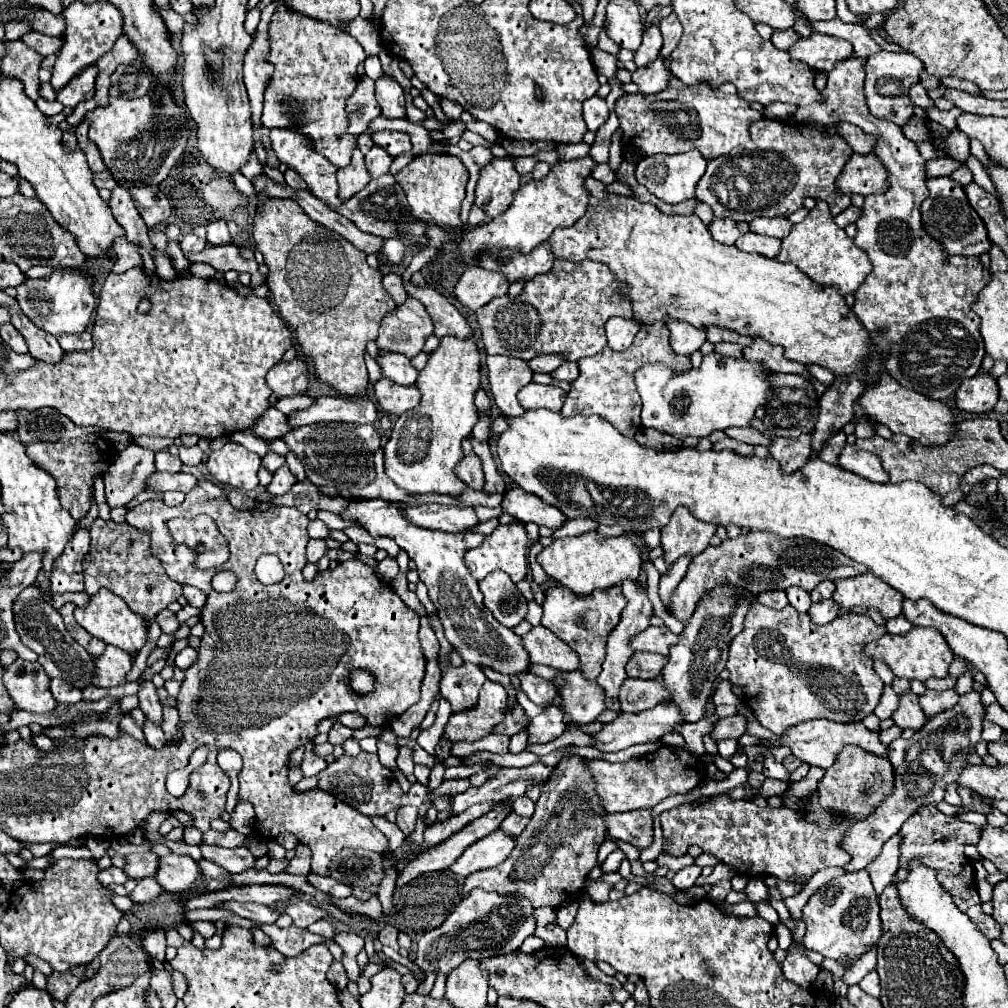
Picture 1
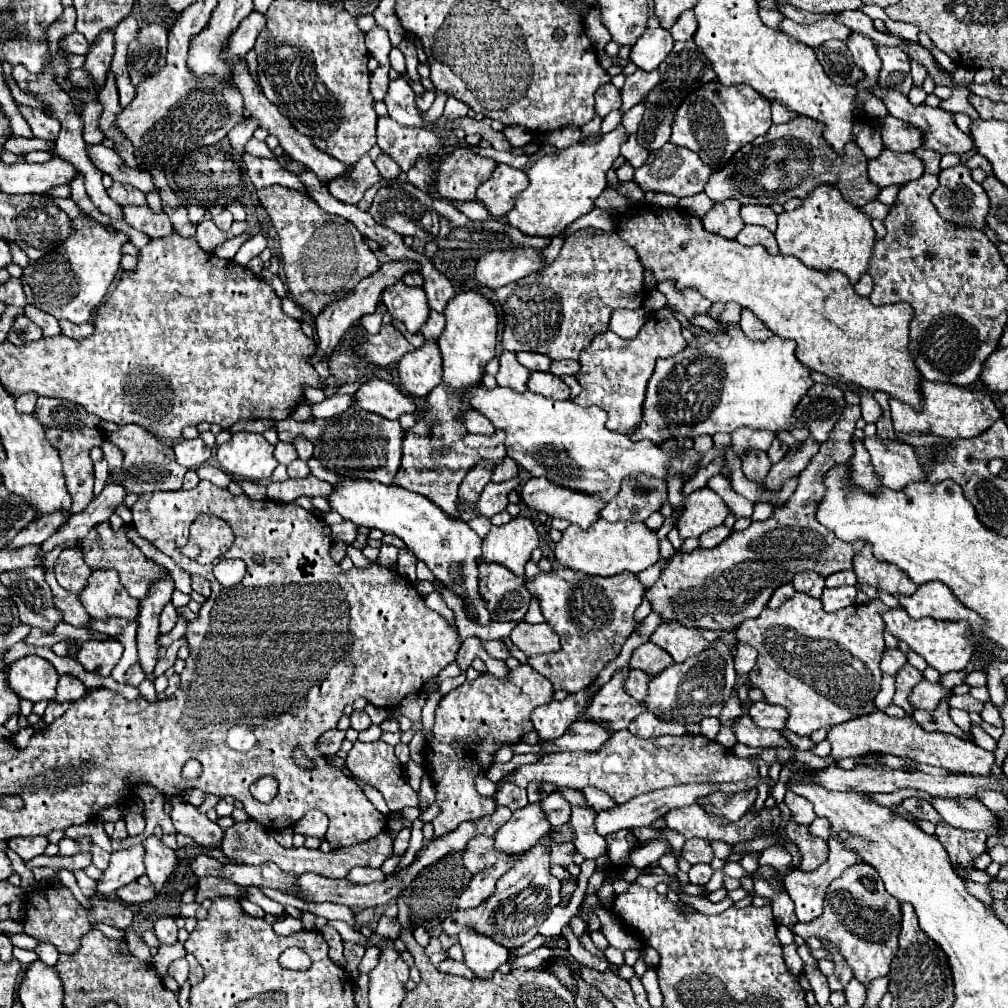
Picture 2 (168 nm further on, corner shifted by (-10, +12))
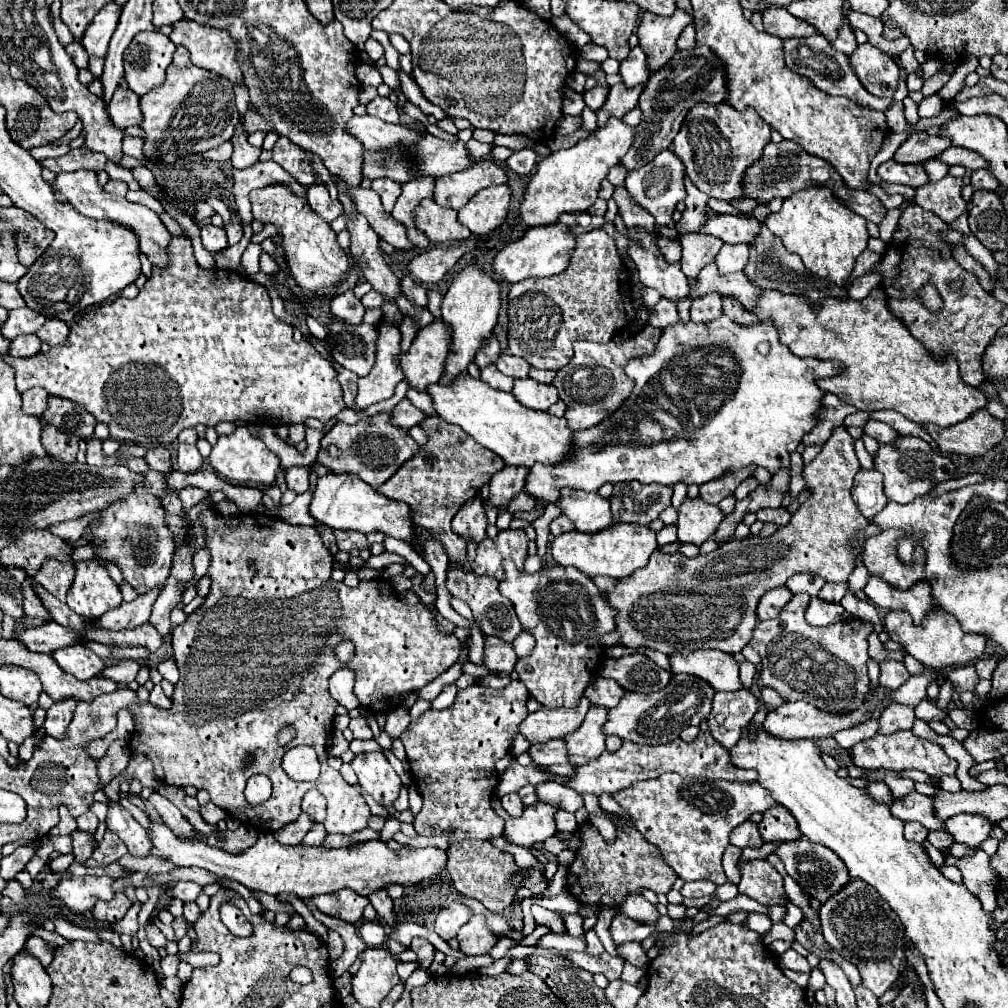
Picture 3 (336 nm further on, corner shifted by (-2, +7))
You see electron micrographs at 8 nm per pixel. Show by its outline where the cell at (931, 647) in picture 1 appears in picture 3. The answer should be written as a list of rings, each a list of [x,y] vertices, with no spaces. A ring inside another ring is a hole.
[[[934,605],[926,613],[926,617],[922,619],[922,623],[918,627],[912,623],[910,613],[888,611],[888,615],[884,617],[884,627],[886,627],[890,639],[900,643],[908,655],[918,659],[924,667],[930,667],[930,669],[936,669],[936,671],[948,671],[948,669],[954,669],[954,667],[962,667],[962,665],[968,665],[968,663],[976,661],[980,655],[984,655],[986,635],[964,633],[958,619],[954,619],[954,615],[946,613],[938,605]]]

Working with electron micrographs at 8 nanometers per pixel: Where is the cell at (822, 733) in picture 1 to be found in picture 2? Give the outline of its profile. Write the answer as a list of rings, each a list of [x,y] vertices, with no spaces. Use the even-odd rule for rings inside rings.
[[[874,710],[872,714],[858,716],[854,720],[830,726],[826,740],[832,746],[830,756],[834,760],[846,758],[846,756],[860,758],[862,754],[882,752],[882,754],[894,754],[900,758],[912,758],[912,760],[918,760],[918,762],[930,764],[930,766],[948,768],[948,770],[960,772],[960,774],[992,774],[992,768],[996,762],[992,752],[976,746],[974,742],[968,742],[968,740],[952,736],[952,734],[924,732],[910,716],[892,718],[880,710]]]

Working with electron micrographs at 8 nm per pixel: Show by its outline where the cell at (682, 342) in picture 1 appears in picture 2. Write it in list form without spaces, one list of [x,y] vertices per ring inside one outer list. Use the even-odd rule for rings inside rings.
[[[660,282],[656,288],[668,298],[668,306],[684,314],[688,320],[692,320],[698,314],[708,314],[712,306],[712,302],[706,302],[706,298],[702,298],[696,290],[674,290],[672,282]]]

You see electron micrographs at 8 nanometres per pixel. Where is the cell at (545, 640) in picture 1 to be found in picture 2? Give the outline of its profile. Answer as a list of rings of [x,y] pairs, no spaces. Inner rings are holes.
[[[520,622],[512,634],[510,640],[514,642],[514,646],[518,646],[526,656],[534,656],[534,654],[550,654],[550,652],[558,652],[560,646],[560,636],[552,630],[552,626],[548,626],[548,622],[542,624],[528,624],[528,622]]]

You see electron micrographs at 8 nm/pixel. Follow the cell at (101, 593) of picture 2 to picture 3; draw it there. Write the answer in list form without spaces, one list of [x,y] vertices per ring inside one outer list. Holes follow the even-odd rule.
[[[80,561],[76,563],[76,575],[66,603],[78,615],[98,619],[98,615],[122,603],[122,593],[100,561]]]

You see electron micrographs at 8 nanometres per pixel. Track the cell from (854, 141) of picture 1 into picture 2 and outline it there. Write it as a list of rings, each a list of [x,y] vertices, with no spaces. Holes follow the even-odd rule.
[[[886,116],[882,120],[880,134],[882,134],[884,148],[896,150],[896,152],[912,152],[918,146],[922,146],[922,136],[918,134],[918,130],[914,130],[914,126],[894,116]]]

